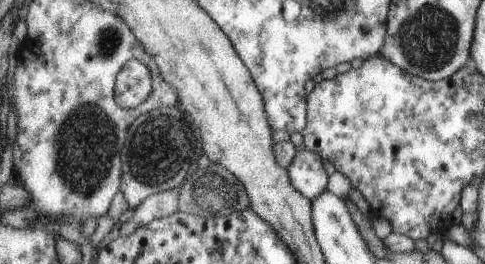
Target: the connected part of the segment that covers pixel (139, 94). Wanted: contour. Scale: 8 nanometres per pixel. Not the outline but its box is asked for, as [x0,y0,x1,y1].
[115,59,151,109]

